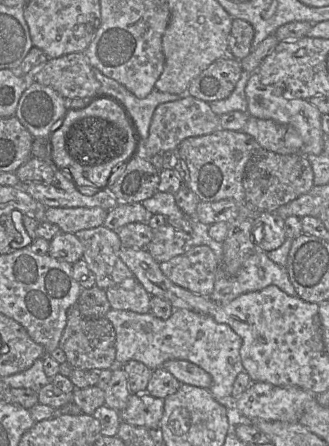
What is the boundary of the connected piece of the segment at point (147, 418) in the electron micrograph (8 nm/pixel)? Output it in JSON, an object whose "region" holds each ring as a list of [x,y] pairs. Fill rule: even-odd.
{"region":[[[147,392],[131,393],[125,409],[119,412],[122,421],[129,424],[156,429],[164,411],[164,399],[156,398]]]}

